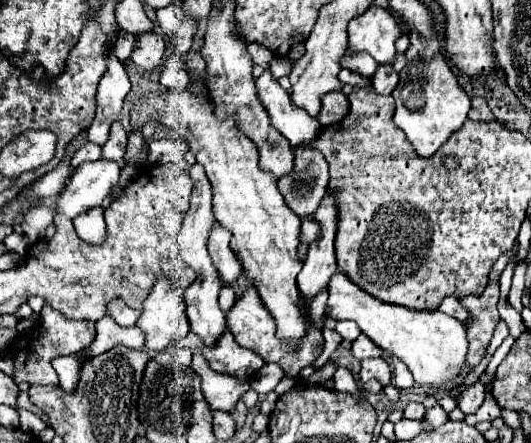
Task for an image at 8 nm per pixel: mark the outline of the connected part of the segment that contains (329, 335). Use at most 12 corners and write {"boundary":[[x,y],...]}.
{"boundary":[[324,328],[324,346],[313,362],[315,371],[332,358],[343,340],[335,330]]}

